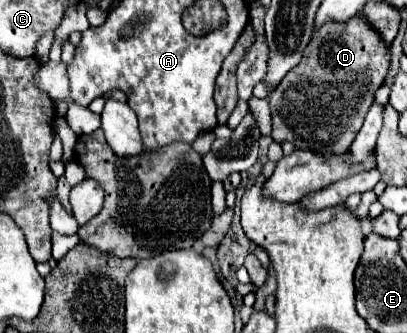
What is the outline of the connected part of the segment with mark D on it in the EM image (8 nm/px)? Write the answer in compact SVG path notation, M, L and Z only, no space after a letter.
M353 16L347 22L325 22L311 38L301 62L279 82L279 86L269 94L271 106L271 138L279 144L293 142L301 150L319 150L323 158L343 156L357 132L363 126L365 114L373 104L373 94L379 90L389 68L389 48L381 42L375 30L361 18Z

